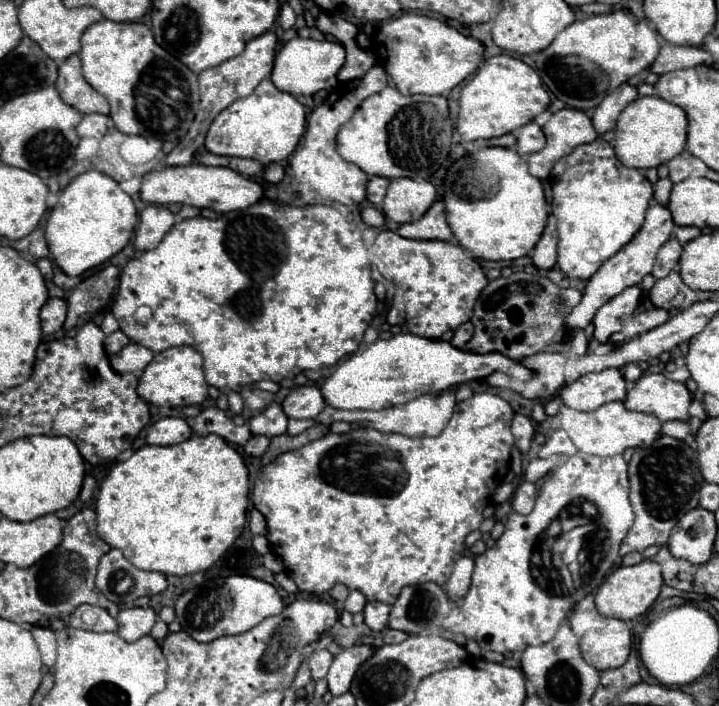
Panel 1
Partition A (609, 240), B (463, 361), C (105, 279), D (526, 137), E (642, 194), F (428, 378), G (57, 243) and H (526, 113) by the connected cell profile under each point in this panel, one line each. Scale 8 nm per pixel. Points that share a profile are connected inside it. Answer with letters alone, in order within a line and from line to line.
A E
B F
C
D
G
H

